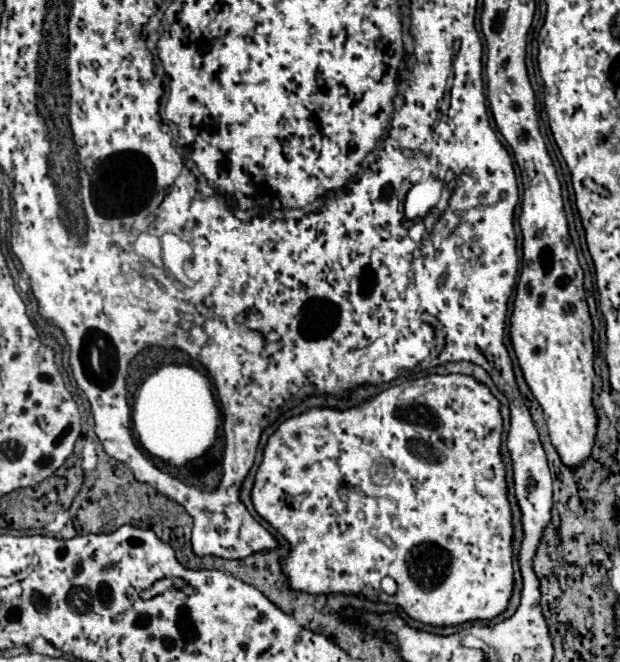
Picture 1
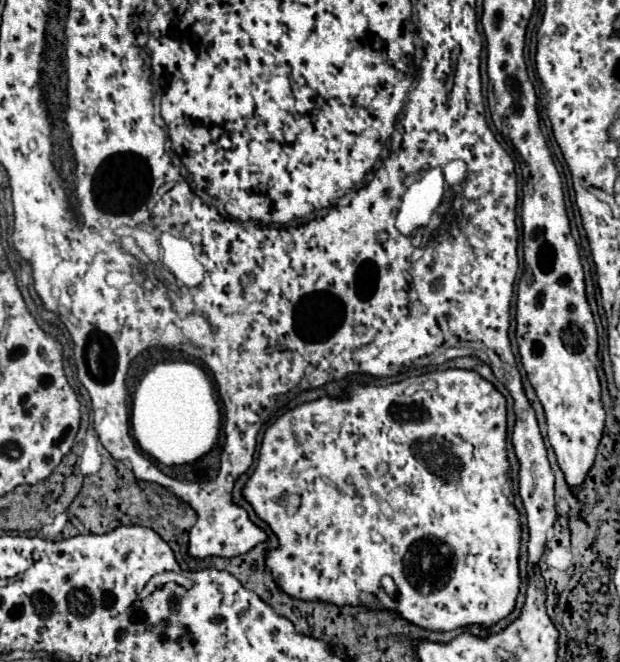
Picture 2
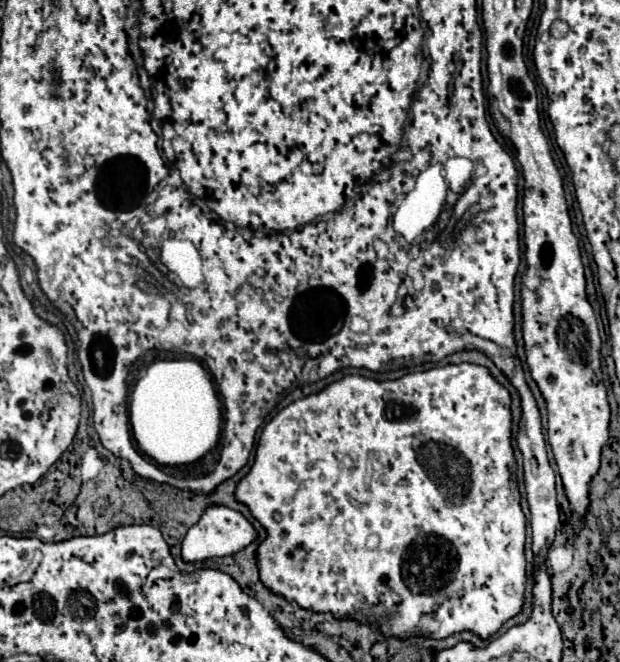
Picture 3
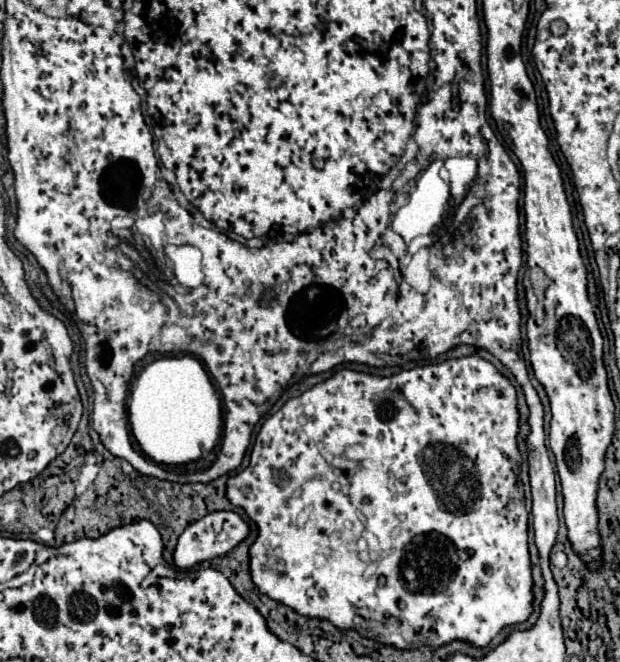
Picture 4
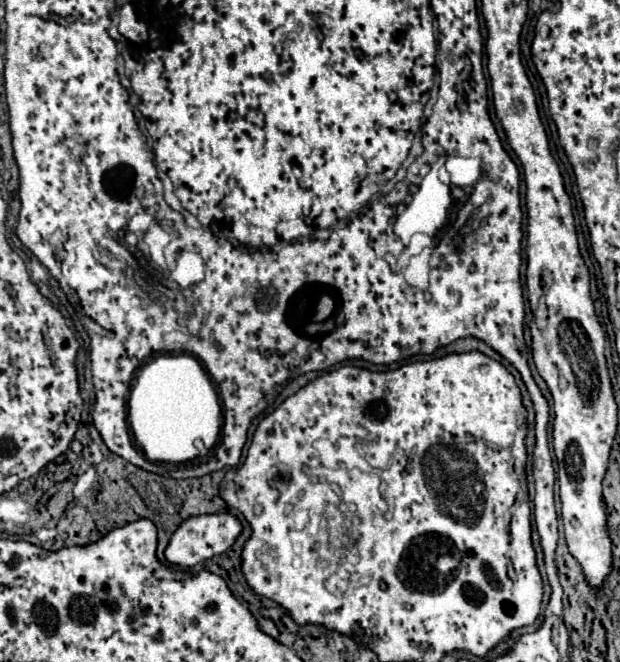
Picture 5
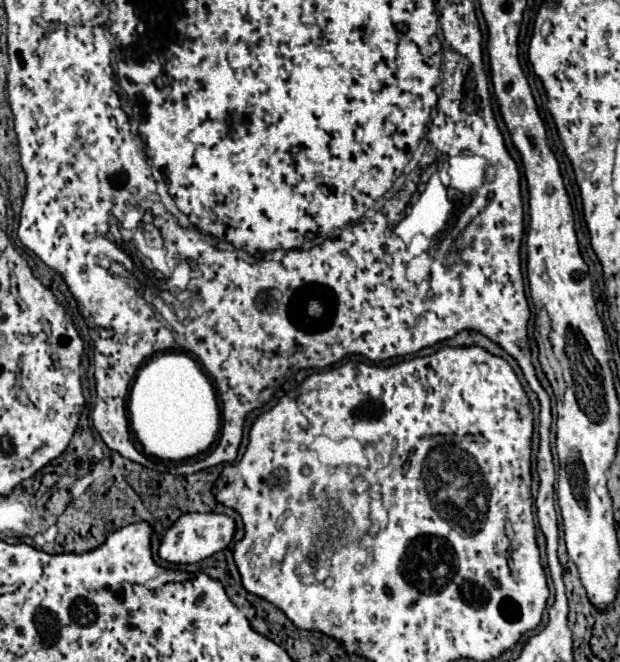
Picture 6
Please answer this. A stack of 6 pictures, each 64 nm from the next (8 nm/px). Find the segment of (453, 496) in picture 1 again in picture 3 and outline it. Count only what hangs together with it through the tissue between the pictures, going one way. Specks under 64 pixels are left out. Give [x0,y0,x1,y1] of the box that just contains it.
[234,362,526,640]

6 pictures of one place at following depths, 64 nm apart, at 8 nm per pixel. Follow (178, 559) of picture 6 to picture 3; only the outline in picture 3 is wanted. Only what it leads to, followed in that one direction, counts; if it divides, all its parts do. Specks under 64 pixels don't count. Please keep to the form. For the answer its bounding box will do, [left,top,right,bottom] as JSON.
[182,506,256,562]

